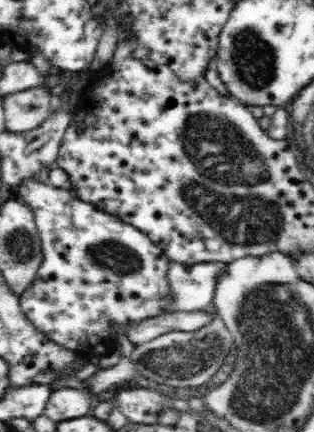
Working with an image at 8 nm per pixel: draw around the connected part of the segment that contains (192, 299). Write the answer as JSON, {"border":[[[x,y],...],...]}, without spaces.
{"border":[[[223,262],[182,264],[168,263],[166,280],[171,290],[171,301],[166,313],[202,310],[213,301],[216,279],[226,270]]]}

